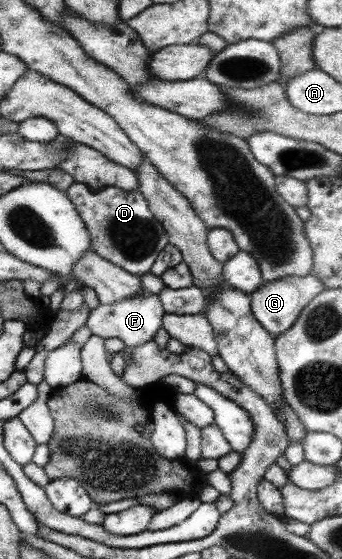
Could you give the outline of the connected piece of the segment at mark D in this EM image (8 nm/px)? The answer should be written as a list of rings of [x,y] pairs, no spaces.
[[[72,182],[64,195],[74,205],[89,236],[90,250],[98,257],[117,265],[130,275],[144,275],[158,252],[168,244],[163,228],[138,190],[124,191],[118,187],[91,188],[84,183]]]

